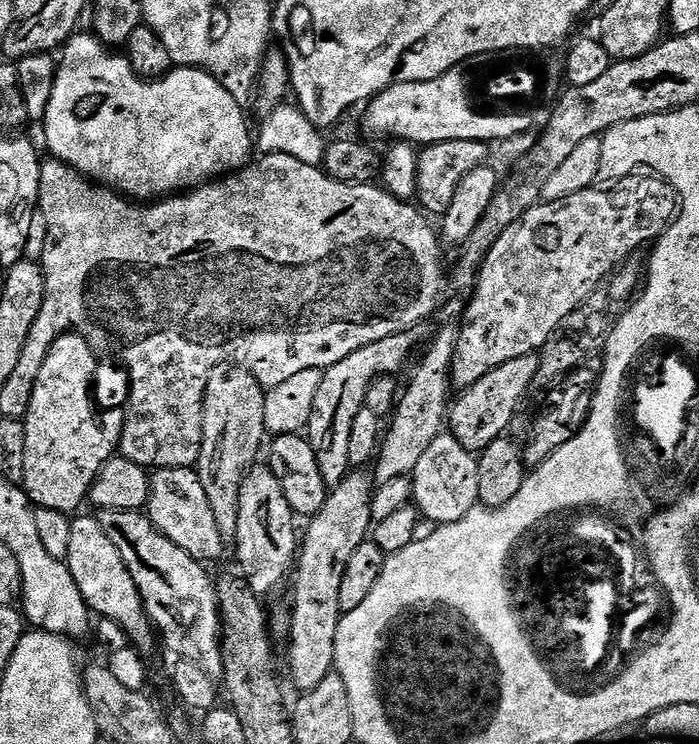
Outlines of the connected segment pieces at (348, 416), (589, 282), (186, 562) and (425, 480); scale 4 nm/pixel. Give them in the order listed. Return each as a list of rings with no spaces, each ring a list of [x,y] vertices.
[[[419,331],[399,332],[382,342],[370,342],[362,350],[354,350],[350,358],[342,358],[334,366],[323,369],[322,386],[318,386],[318,398],[314,398],[314,410],[306,429],[306,438],[318,458],[318,470],[330,486],[341,484],[350,471],[350,426],[364,407],[366,390],[380,376],[396,376],[408,364],[412,351],[419,342]]]
[[[644,174],[641,180],[636,179],[625,179],[621,188],[612,188],[609,192],[603,192],[600,186],[593,186],[582,190],[578,194],[570,194],[570,198],[562,198],[558,202],[536,204],[534,207],[528,208],[526,214],[522,214],[522,218],[518,218],[518,222],[511,224],[500,235],[498,242],[494,242],[494,246],[485,256],[483,264],[480,265],[479,273],[474,281],[474,287],[470,292],[472,301],[469,302],[468,309],[464,312],[464,321],[458,324],[456,349],[452,359],[453,389],[463,390],[474,386],[474,382],[478,382],[478,378],[486,378],[486,374],[490,374],[490,370],[498,370],[498,366],[502,366],[502,362],[510,362],[514,358],[522,358],[523,356],[539,353],[545,342],[550,338],[550,334],[554,334],[554,330],[558,330],[560,323],[578,306],[582,306],[582,302],[586,302],[586,298],[590,298],[590,294],[601,287],[605,283],[606,278],[611,277],[621,264],[625,263],[633,254],[641,251],[640,244],[646,243],[647,240],[649,242],[655,241],[663,236],[666,229],[671,226],[672,221],[678,215],[678,197],[674,186],[655,174]]]
[[[110,510],[109,512],[100,512],[98,516],[102,530],[106,530],[106,538],[110,538],[110,542],[114,542],[114,546],[118,546],[118,554],[122,556],[122,561],[126,564],[126,568],[130,572],[131,578],[138,588],[138,594],[141,595],[141,602],[148,614],[149,620],[152,621],[155,631],[162,637],[162,644],[165,644],[175,655],[182,660],[188,660],[192,664],[197,664],[209,678],[220,678],[224,675],[224,663],[222,662],[222,650],[220,649],[220,603],[216,597],[216,584],[214,580],[208,577],[208,572],[201,561],[195,560],[190,554],[186,554],[186,550],[182,550],[178,546],[174,546],[174,542],[170,542],[170,538],[166,538],[162,533],[149,522],[147,515],[143,511],[139,512],[123,512],[122,510]]]
[[[441,434],[438,438],[434,438],[434,442],[430,442],[430,450],[426,450],[426,454],[422,454],[410,479],[415,507],[425,521],[433,520],[433,525],[458,522],[462,518],[466,518],[466,514],[470,514],[472,508],[477,507],[478,459],[473,453],[467,452],[462,446],[462,442],[458,442],[450,434]]]

